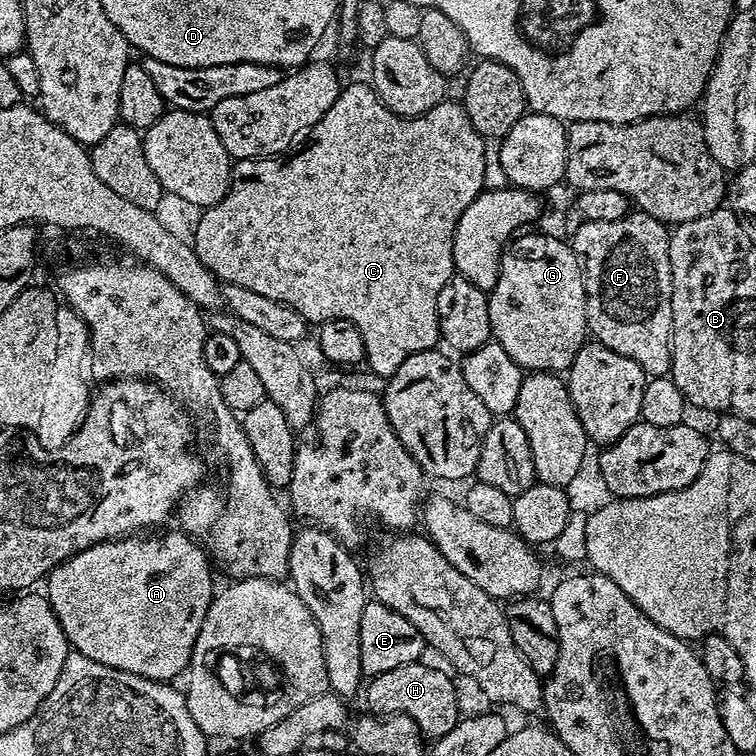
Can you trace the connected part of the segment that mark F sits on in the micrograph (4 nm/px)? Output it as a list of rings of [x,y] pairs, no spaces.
[[[639,210],[614,222],[584,220],[570,239],[570,247],[584,271],[588,330],[595,343],[638,362],[649,376],[667,376],[672,371],[672,271],[670,270],[669,229],[661,220]]]

